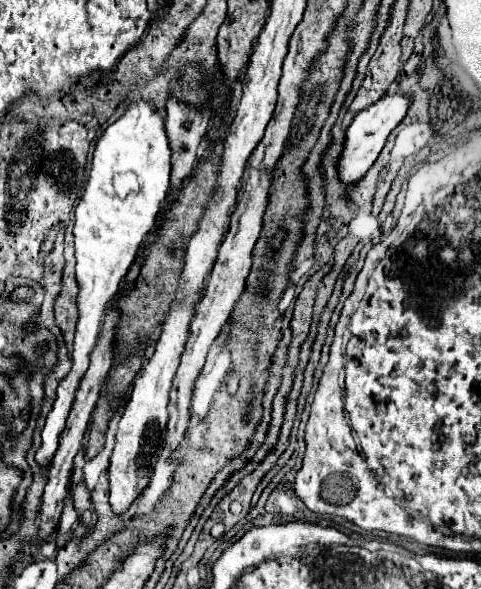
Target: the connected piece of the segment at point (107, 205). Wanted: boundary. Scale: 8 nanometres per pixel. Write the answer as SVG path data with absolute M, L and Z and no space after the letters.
M134 102L128 106L126 114L122 118L118 118L114 124L110 124L104 134L100 136L96 150L94 150L94 158L92 158L92 170L90 170L90 178L86 184L86 190L76 206L76 224L74 224L74 246L76 246L76 280L80 286L78 292L78 310L80 310L80 318L78 318L78 326L76 326L76 336L74 336L74 352L72 352L72 372L60 382L58 386L58 396L56 402L46 418L46 426L42 430L42 448L36 454L38 464L48 466L52 462L52 456L58 448L58 438L64 430L68 412L72 408L74 402L74 394L76 388L80 384L80 378L84 376L88 364L90 364L90 352L96 346L96 338L98 332L102 328L104 322L104 314L106 314L106 304L110 302L110 298L118 292L122 278L128 274L142 242L146 240L148 232L154 228L156 224L156 216L162 210L166 196L168 196L168 188L170 188L170 158L172 158L172 150L168 144L168 136L166 136L166 128L164 128L164 116L158 114L148 102Z

